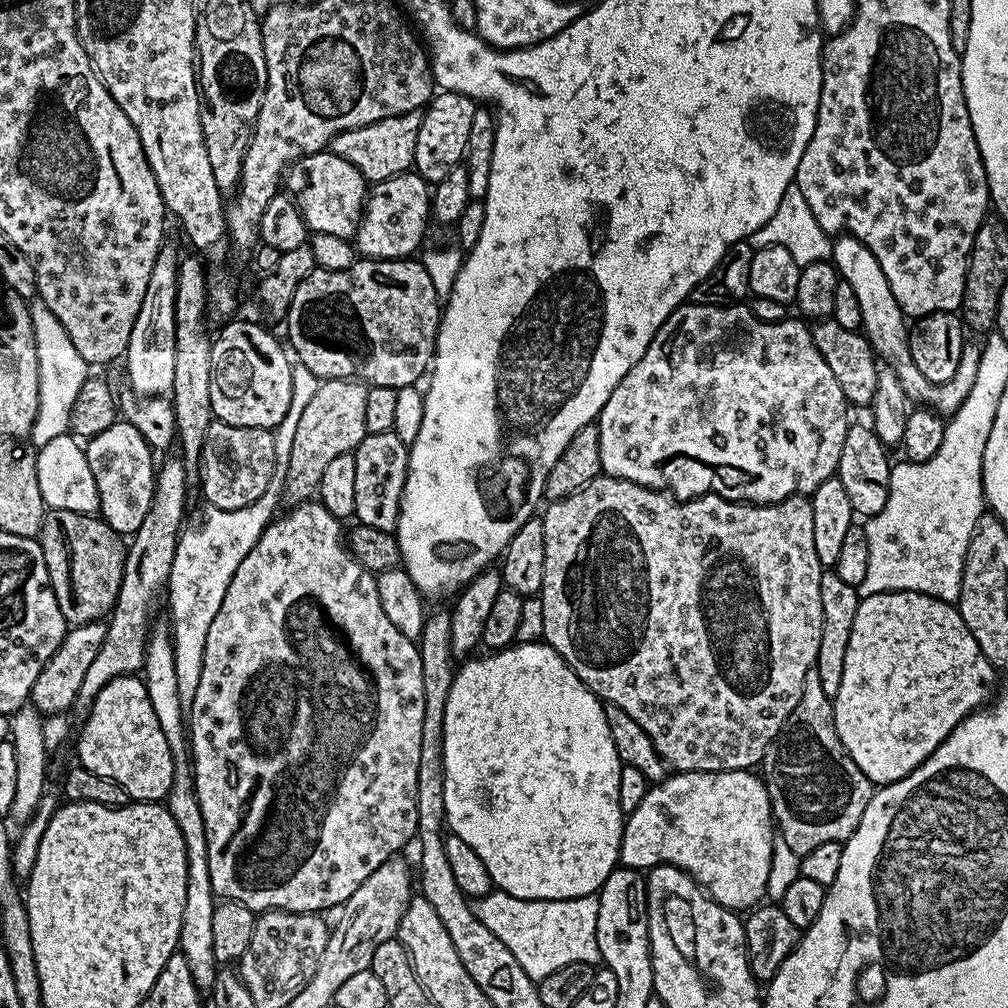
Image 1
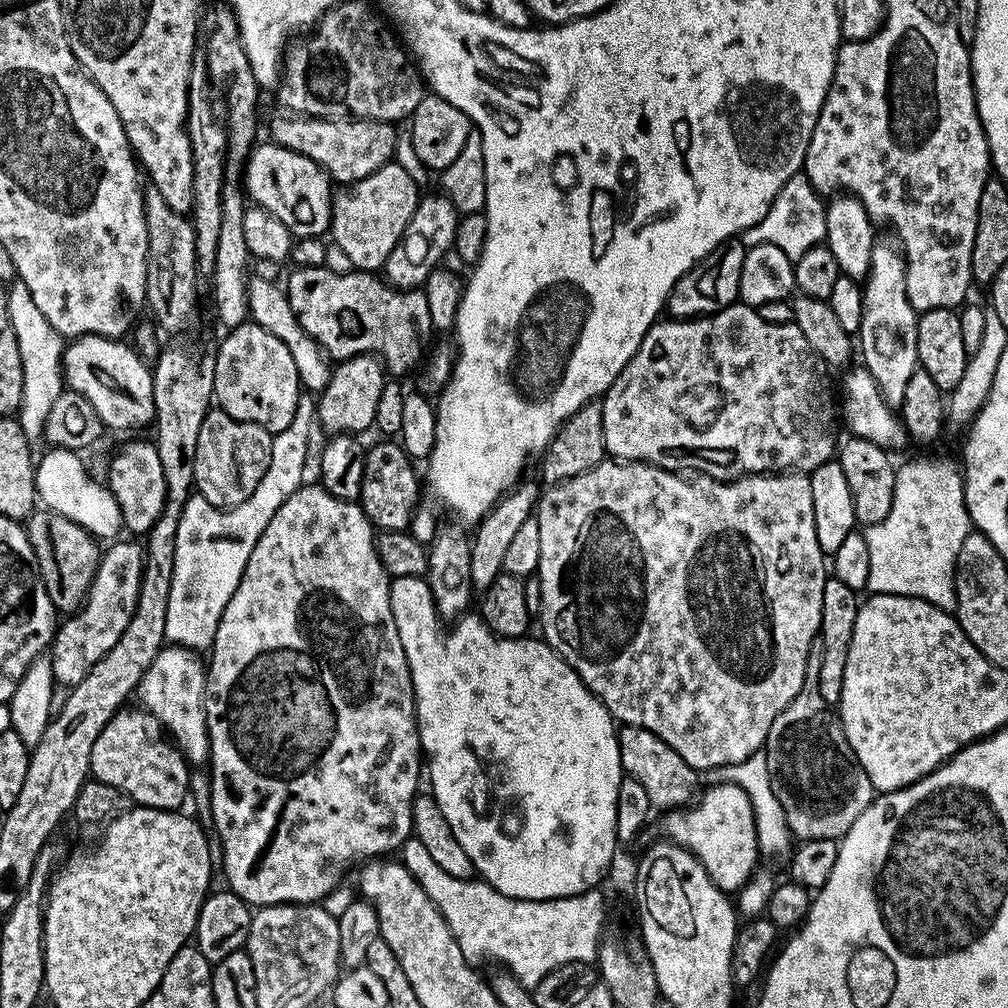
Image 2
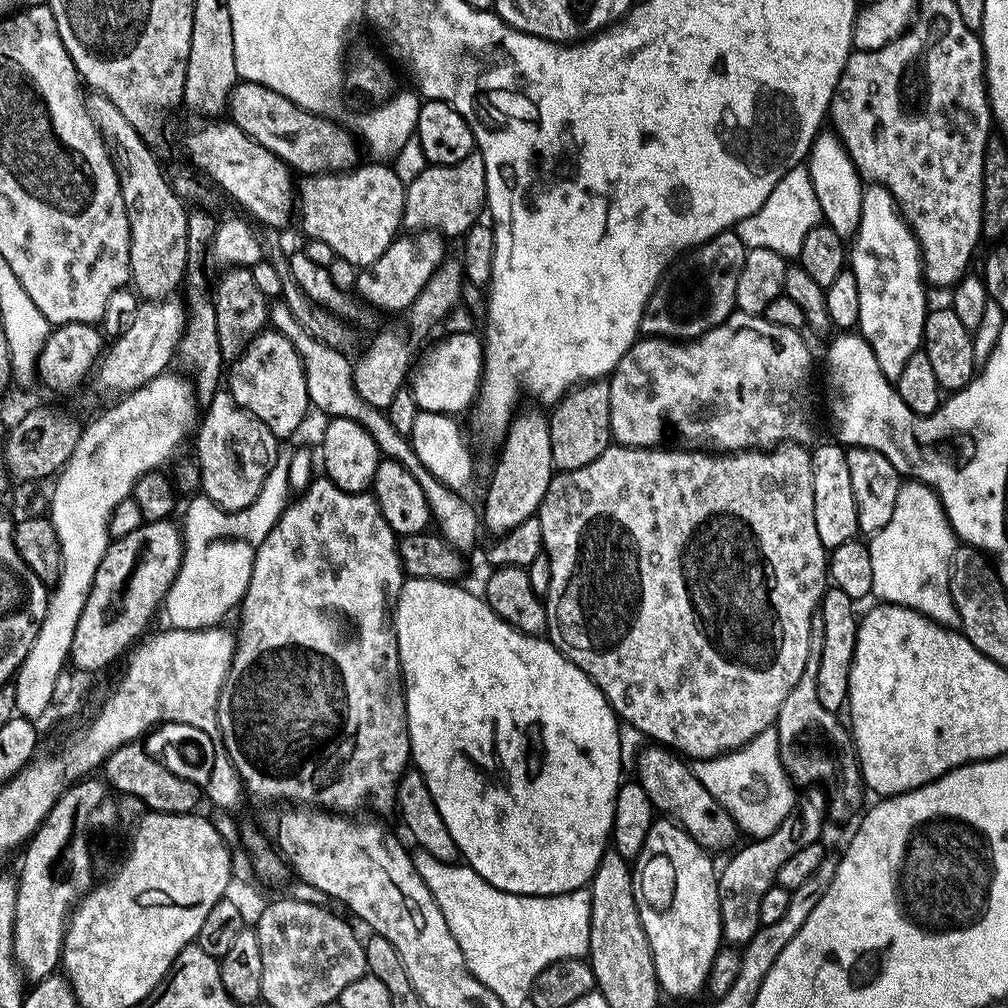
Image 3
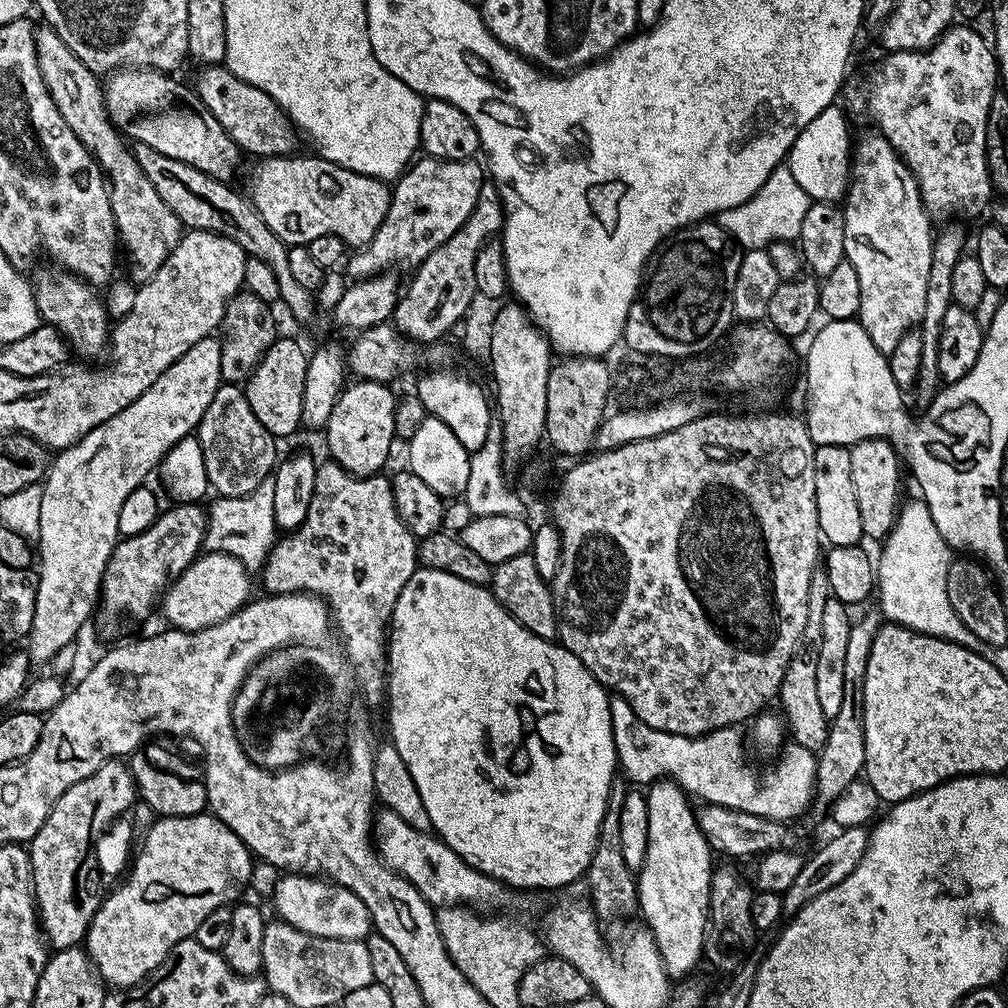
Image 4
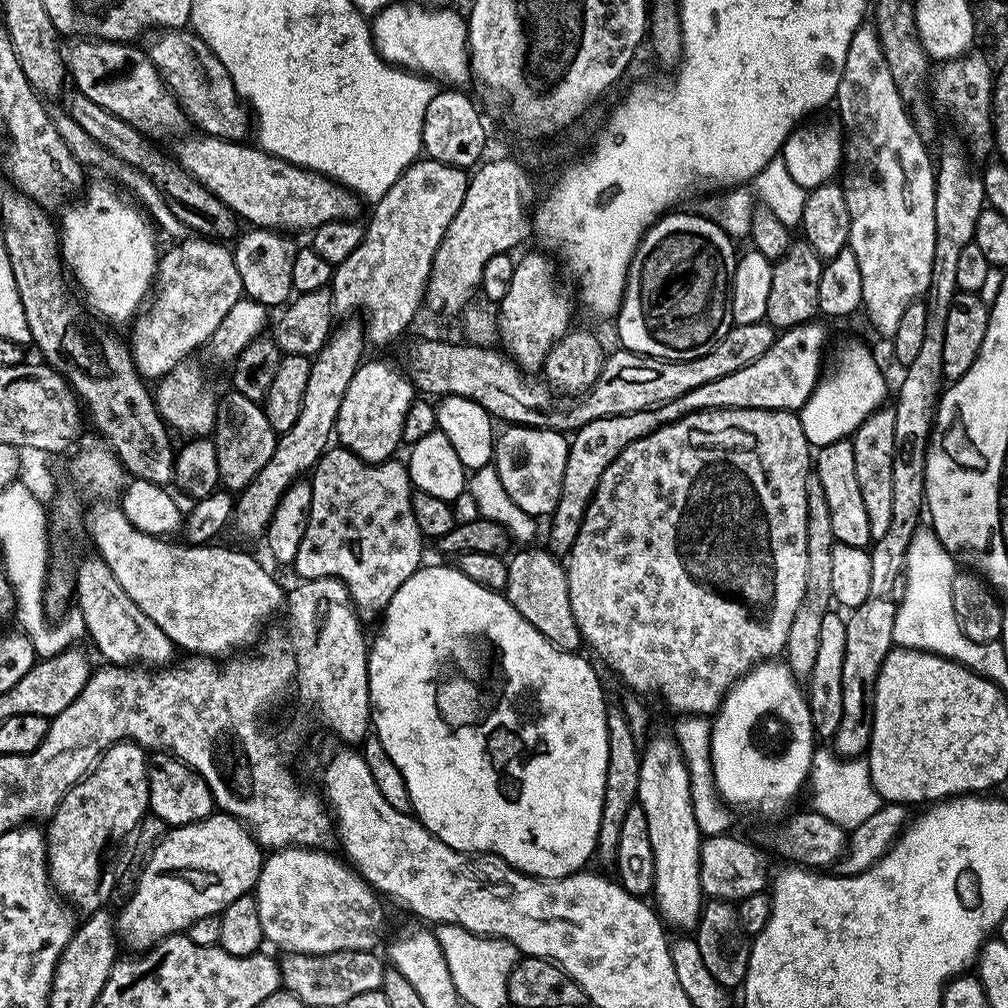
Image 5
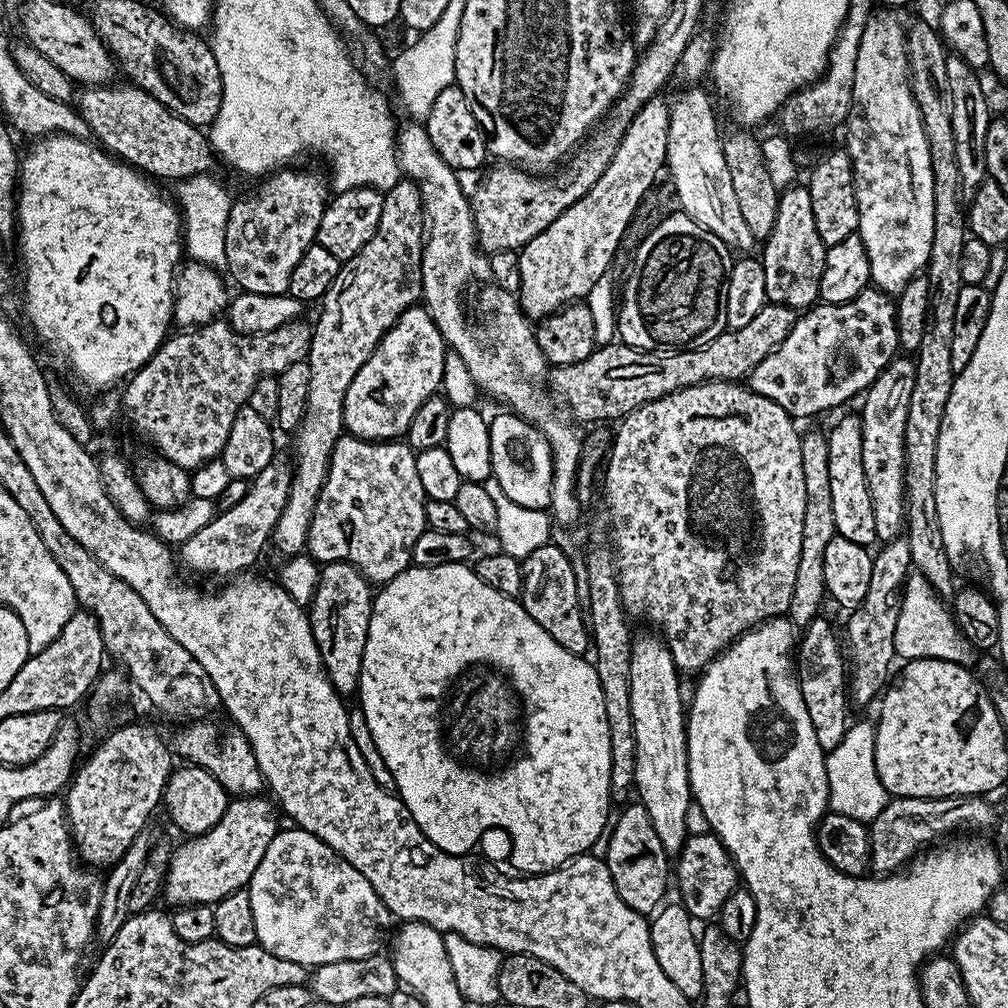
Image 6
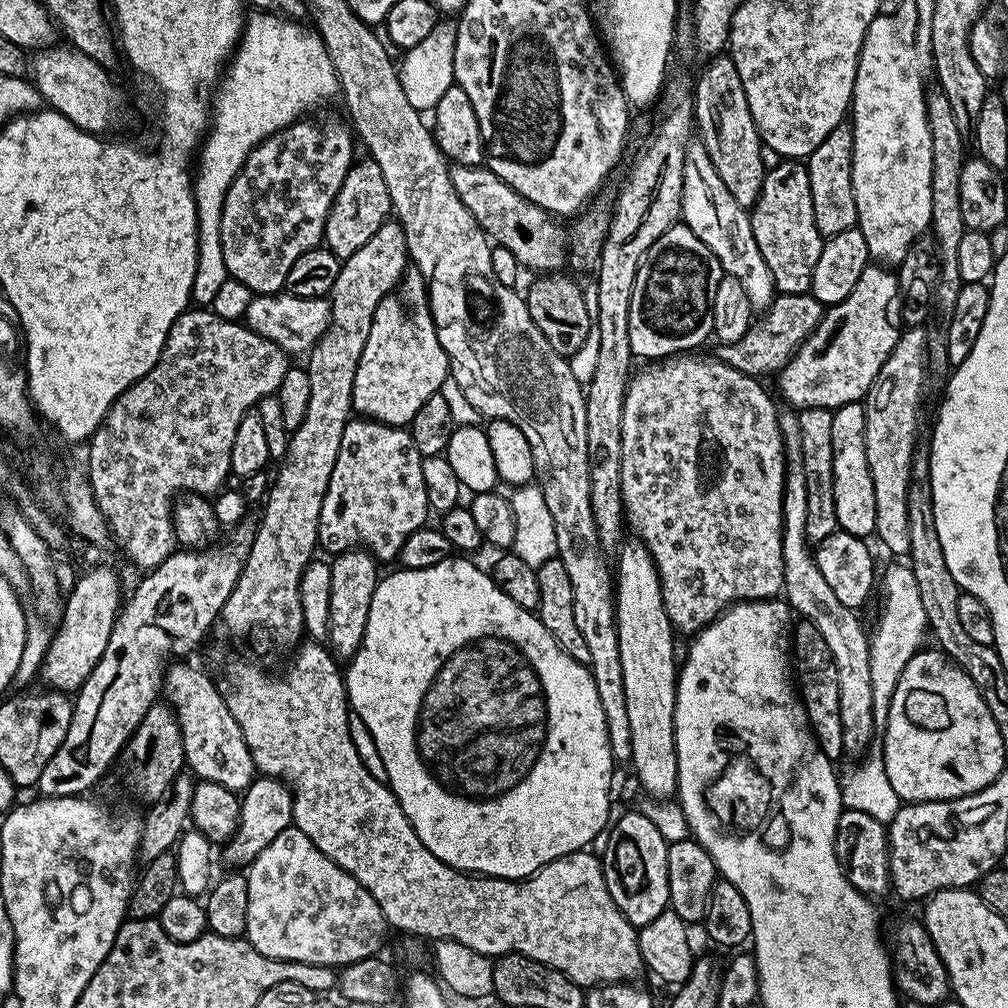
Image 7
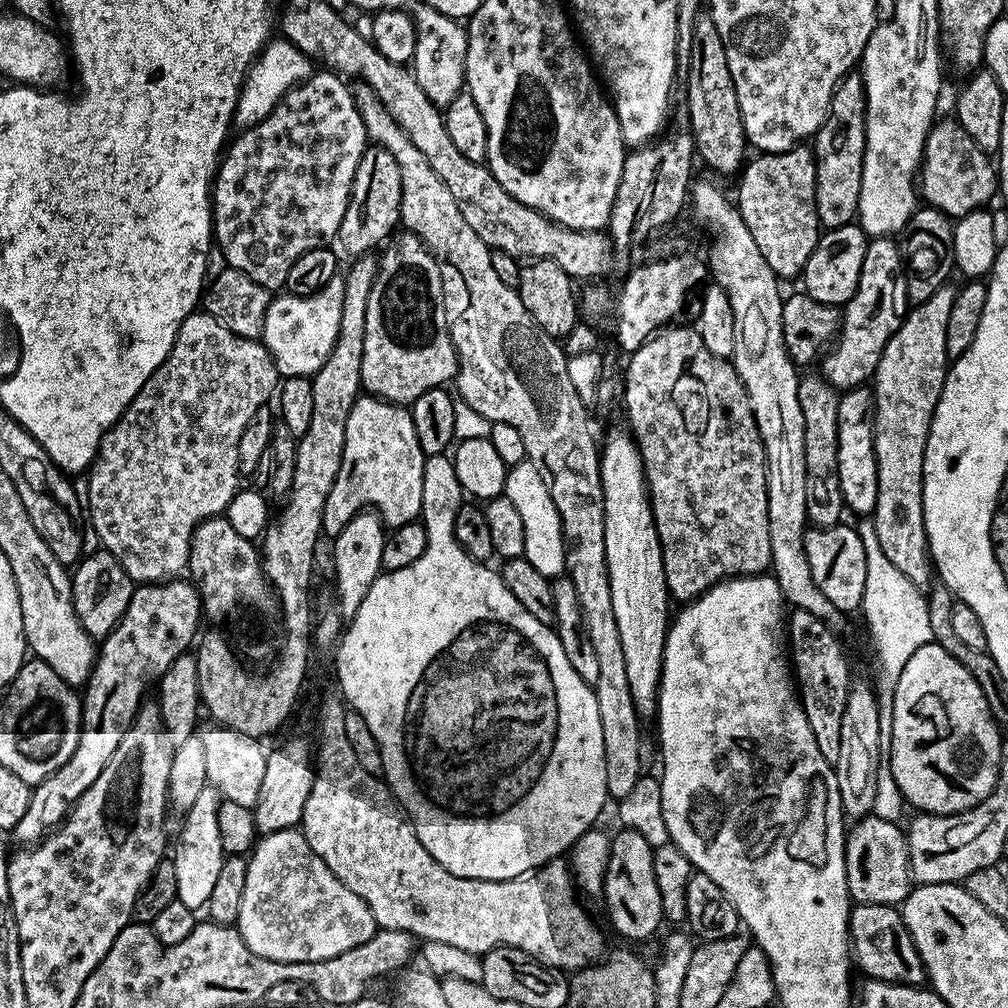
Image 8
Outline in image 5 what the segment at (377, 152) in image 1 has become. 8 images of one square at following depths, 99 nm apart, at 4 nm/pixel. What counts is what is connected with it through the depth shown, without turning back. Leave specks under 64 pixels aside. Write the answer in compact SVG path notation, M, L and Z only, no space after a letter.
M168 30L161 36L164 37L153 42L152 49L147 50L146 56L160 72L164 83L176 96L185 116L193 125L197 124L200 127L197 129L201 133L218 136L221 140L243 141L247 137L244 135L247 134L248 128L250 132L250 112L242 103L239 94L236 93L236 88L232 85L232 79L226 66L222 66L222 62L208 49L203 38L191 30Z

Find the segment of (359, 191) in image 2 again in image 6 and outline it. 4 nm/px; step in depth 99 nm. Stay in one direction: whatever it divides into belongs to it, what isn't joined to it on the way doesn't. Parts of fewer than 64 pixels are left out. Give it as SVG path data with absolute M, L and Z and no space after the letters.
M131 82L123 83L88 86L81 91L84 93L80 96L78 111L88 123L91 135L109 153L157 181L175 182L205 175L214 161L207 135L197 125L171 112L146 90Z

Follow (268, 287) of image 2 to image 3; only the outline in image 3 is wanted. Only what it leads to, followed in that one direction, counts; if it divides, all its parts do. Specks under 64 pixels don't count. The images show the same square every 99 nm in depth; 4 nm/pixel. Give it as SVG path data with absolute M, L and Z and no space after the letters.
M282 302L273 303L269 307L268 319L271 327L275 331L281 332L292 343L302 362L302 370L306 374L306 394L309 404L324 410L328 417L337 420L353 420L359 424L385 421L385 413L381 409L367 404L354 390L353 361L345 353L326 346L326 342L318 342L318 338L314 338L308 333L298 322L298 318L294 318L294 314L290 314L290 306L286 306Z

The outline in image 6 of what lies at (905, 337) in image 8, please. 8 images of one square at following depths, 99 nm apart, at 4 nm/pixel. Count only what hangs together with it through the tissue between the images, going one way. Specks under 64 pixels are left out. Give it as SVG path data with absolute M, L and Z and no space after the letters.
M897 358L884 367L884 371L878 374L878 378L869 386L867 392L863 393L864 409L858 412L862 422L862 470L866 470L866 486L870 490L870 506L874 506L874 530L877 541L887 542L895 540L897 536L905 531L904 516L904 435L906 434L906 410L910 406L910 394L914 391L914 374L916 373L916 361L912 358Z

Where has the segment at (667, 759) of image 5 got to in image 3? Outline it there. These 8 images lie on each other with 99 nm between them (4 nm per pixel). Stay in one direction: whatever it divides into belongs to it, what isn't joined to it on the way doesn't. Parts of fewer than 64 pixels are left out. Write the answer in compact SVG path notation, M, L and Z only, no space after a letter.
M653 819L650 834L634 861L632 885L640 906L642 926L650 942L654 970L661 989L672 996L696 996L705 991L710 966L722 947L720 935L720 907L718 906L717 873L712 872L713 857L700 847L686 830L674 820Z

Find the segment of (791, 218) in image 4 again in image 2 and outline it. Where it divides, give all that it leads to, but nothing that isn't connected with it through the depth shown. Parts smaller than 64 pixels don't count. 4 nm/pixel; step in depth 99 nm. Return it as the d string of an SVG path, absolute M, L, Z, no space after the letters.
M803 174L791 176L786 186L778 190L770 210L766 210L766 218L762 218L762 222L758 222L752 228L747 228L742 234L745 249L759 244L769 244L778 246L778 250L782 250L782 254L786 254L786 258L790 258L793 262L802 258L806 250L810 250L816 244L825 243L825 207L825 201L820 193L814 190L814 186L810 186L810 182Z

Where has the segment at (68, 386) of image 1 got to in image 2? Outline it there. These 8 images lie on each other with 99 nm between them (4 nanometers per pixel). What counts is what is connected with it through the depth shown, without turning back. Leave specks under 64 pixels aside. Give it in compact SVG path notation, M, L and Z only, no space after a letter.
M16 282L11 287L7 289L8 313L14 326L14 334L18 338L24 383L18 419L24 432L40 434L46 426L46 414L50 414L50 406L54 406L54 398L58 398L58 394L66 388L62 371L66 340L54 330L54 326L50 326L50 322L46 322L42 310L34 306L34 298L30 298L30 290L26 290L24 284Z

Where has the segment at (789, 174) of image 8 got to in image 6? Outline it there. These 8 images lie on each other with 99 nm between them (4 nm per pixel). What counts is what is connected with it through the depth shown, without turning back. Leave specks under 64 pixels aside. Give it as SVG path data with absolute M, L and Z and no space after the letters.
M793 186L781 191L778 218L774 218L774 230L763 241L762 248L767 303L797 310L813 307L820 300L822 266L828 250L814 227L814 210L810 207L807 187Z

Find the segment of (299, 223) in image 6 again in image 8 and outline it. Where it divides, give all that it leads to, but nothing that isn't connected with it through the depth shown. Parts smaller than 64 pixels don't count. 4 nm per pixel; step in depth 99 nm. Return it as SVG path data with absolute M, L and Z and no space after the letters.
M331 70L313 71L307 80L303 80L284 95L280 103L276 105L276 109L270 114L266 114L266 118L262 118L262 122L258 122L252 128L243 129L239 133L241 136L236 141L233 139L227 145L217 167L212 185L212 223L215 247L224 255L227 267L246 274L246 278L254 278L254 282L258 282L258 286L266 286L269 290L283 289L286 285L286 274L290 274L290 266L294 266L294 262L298 262L298 258L302 258L302 254L306 254L306 250L331 245L339 237L342 217L346 215L346 206L354 182L354 174L358 170L358 162L362 158L365 148L370 144L366 126L362 122L362 114L356 105L353 89L347 88L344 84L347 84L345 77Z

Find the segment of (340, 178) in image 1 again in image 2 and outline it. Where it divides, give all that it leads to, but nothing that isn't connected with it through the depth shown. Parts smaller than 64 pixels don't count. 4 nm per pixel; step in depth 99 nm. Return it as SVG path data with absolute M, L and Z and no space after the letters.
M275 142L257 143L248 156L248 162L244 166L242 183L247 199L255 207L265 208L286 230L292 232L293 237L318 236L323 237L332 227L332 201L334 199L334 184L322 166L315 164L310 158L306 158L301 152L295 152L284 148Z

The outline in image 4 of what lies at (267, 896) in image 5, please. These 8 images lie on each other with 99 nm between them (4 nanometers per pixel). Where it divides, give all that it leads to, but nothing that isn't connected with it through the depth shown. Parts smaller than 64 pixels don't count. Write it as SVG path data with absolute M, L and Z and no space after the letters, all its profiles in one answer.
M284 874L272 892L272 904L279 919L293 924L306 934L322 938L364 940L373 931L372 916L348 888L340 888L324 878L303 874Z

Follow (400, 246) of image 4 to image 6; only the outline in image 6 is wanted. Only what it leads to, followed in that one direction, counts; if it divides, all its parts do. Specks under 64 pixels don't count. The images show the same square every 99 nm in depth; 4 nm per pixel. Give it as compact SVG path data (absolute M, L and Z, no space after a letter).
M407 178L397 179L396 184L384 192L382 218L378 218L378 230L374 238L370 238L370 242L366 242L366 246L362 246L362 250L358 250L354 258L341 263L338 278L334 278L330 290L326 290L324 299L319 301L320 317L312 324L312 341L307 359L310 366L310 394L306 398L304 420L294 433L296 460L294 459L290 498L286 498L286 510L282 510L282 518L278 518L270 541L271 547L276 547L284 558L298 556L305 551L310 522L314 518L316 503L326 482L328 463L338 438L344 432L344 399L350 382L354 382L354 374L362 370L370 354L374 354L374 350L380 345L380 339L394 327L396 319L421 299L420 259L424 253L425 239L426 221L424 205L420 203L420 189Z

